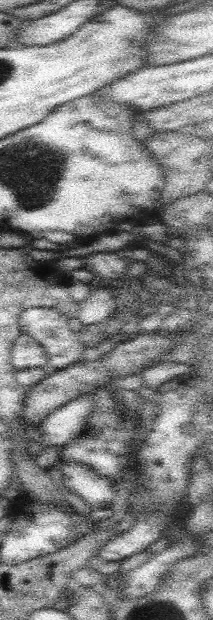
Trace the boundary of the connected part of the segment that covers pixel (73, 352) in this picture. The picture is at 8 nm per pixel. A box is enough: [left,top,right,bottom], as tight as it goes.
[20,307,86,376]

